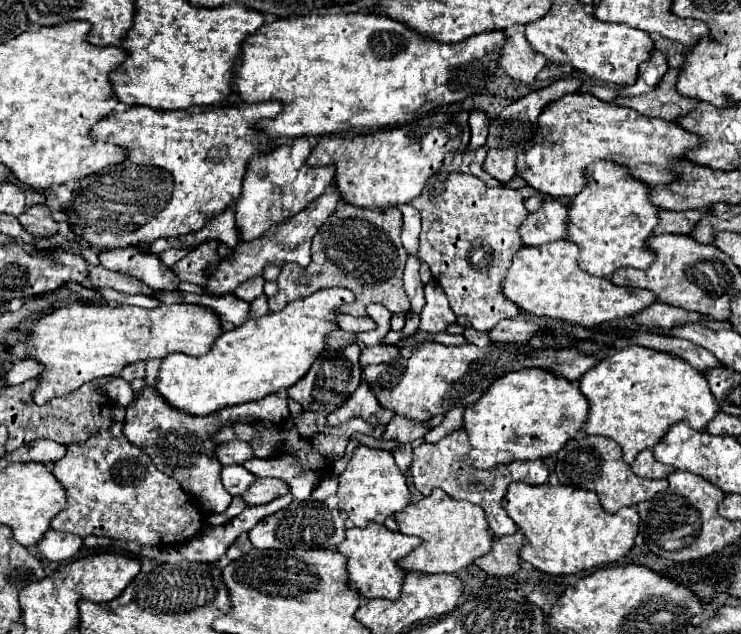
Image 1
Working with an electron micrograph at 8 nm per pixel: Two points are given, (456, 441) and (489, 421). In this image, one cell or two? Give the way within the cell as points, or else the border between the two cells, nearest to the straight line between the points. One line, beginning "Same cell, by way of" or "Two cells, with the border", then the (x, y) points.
Two cells, with the border (462, 429), (467, 432), (471, 445), (471, 451), (466, 457), (466, 463), (469, 466), (474, 466), (476, 469), (486, 470)

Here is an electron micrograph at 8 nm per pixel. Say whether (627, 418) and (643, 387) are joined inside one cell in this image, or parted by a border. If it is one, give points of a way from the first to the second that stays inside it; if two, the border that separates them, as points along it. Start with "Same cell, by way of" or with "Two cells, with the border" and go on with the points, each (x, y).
Same cell, by way of (626, 416)

